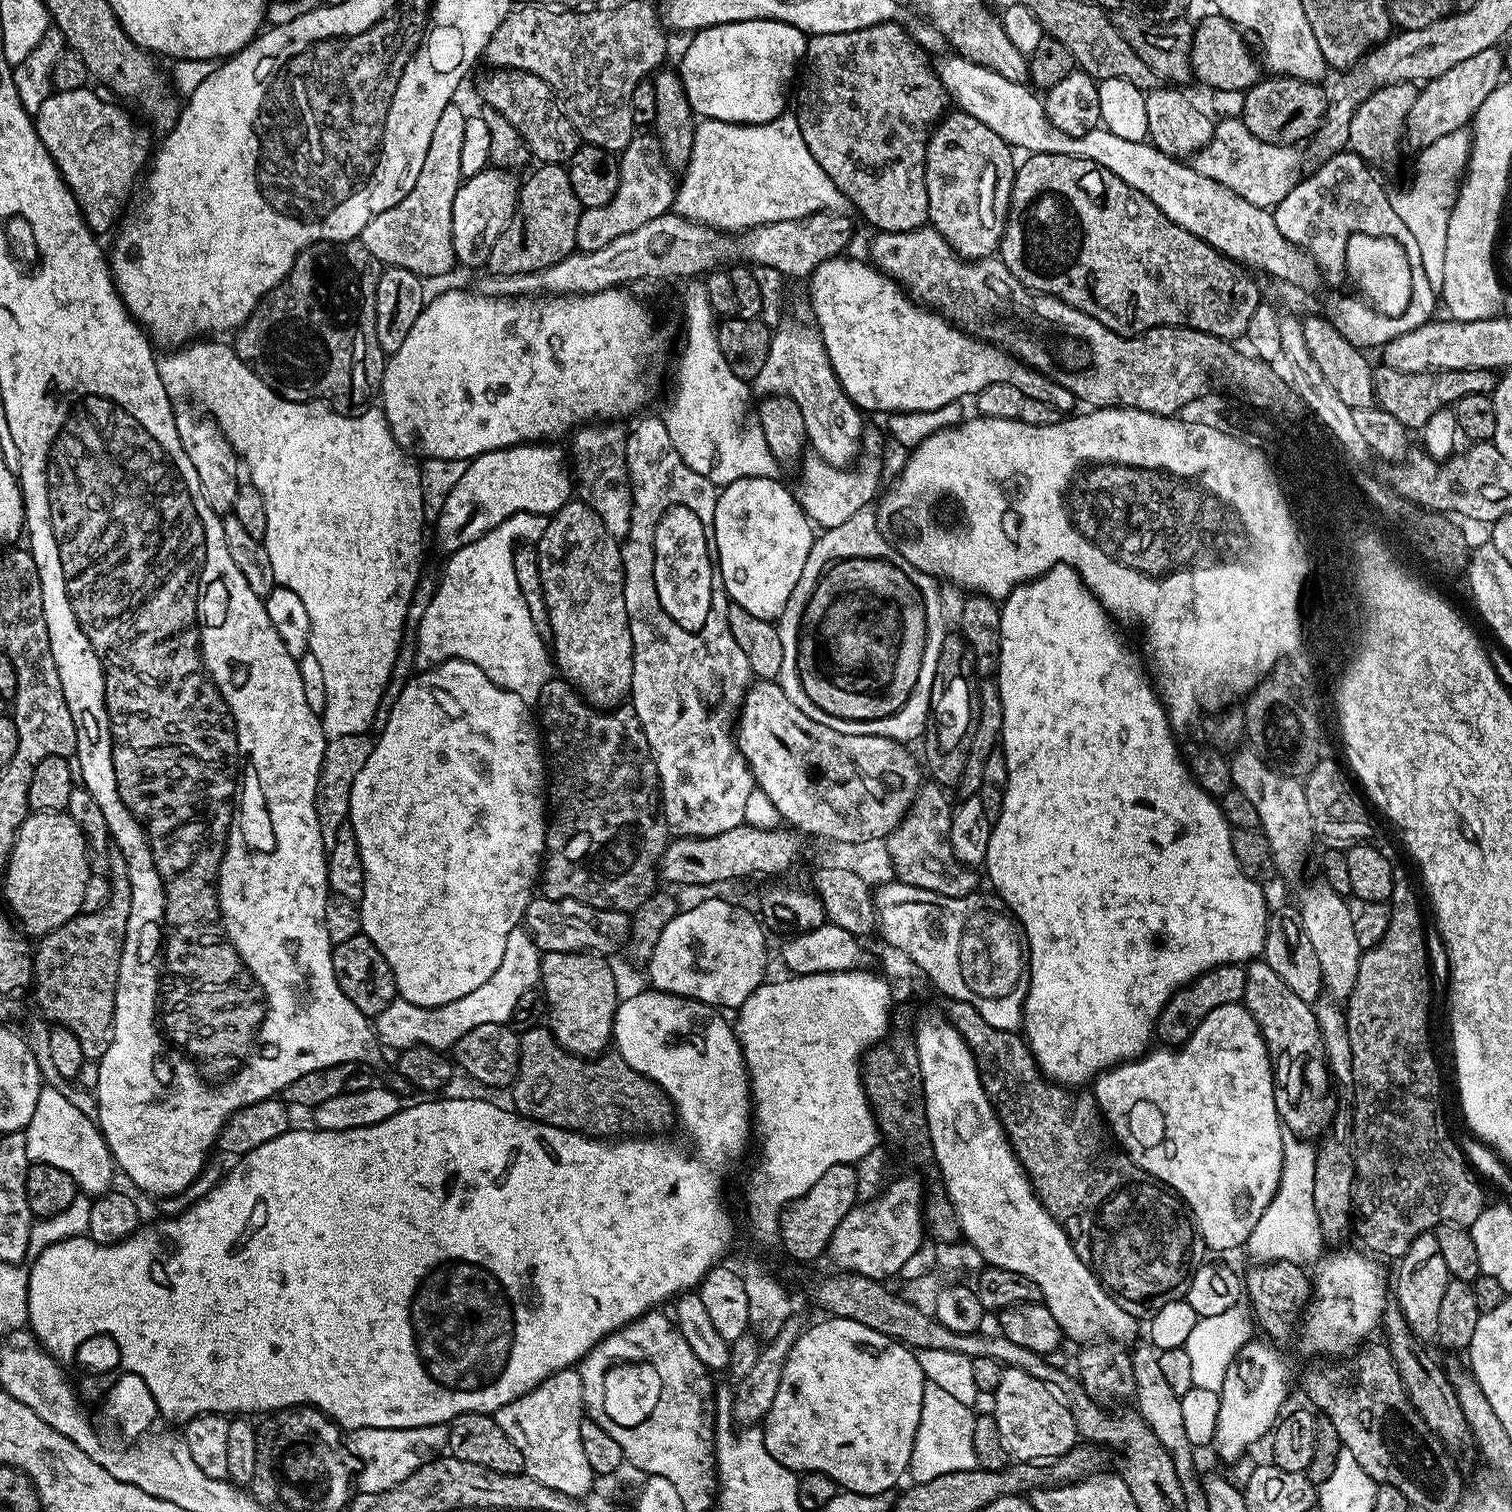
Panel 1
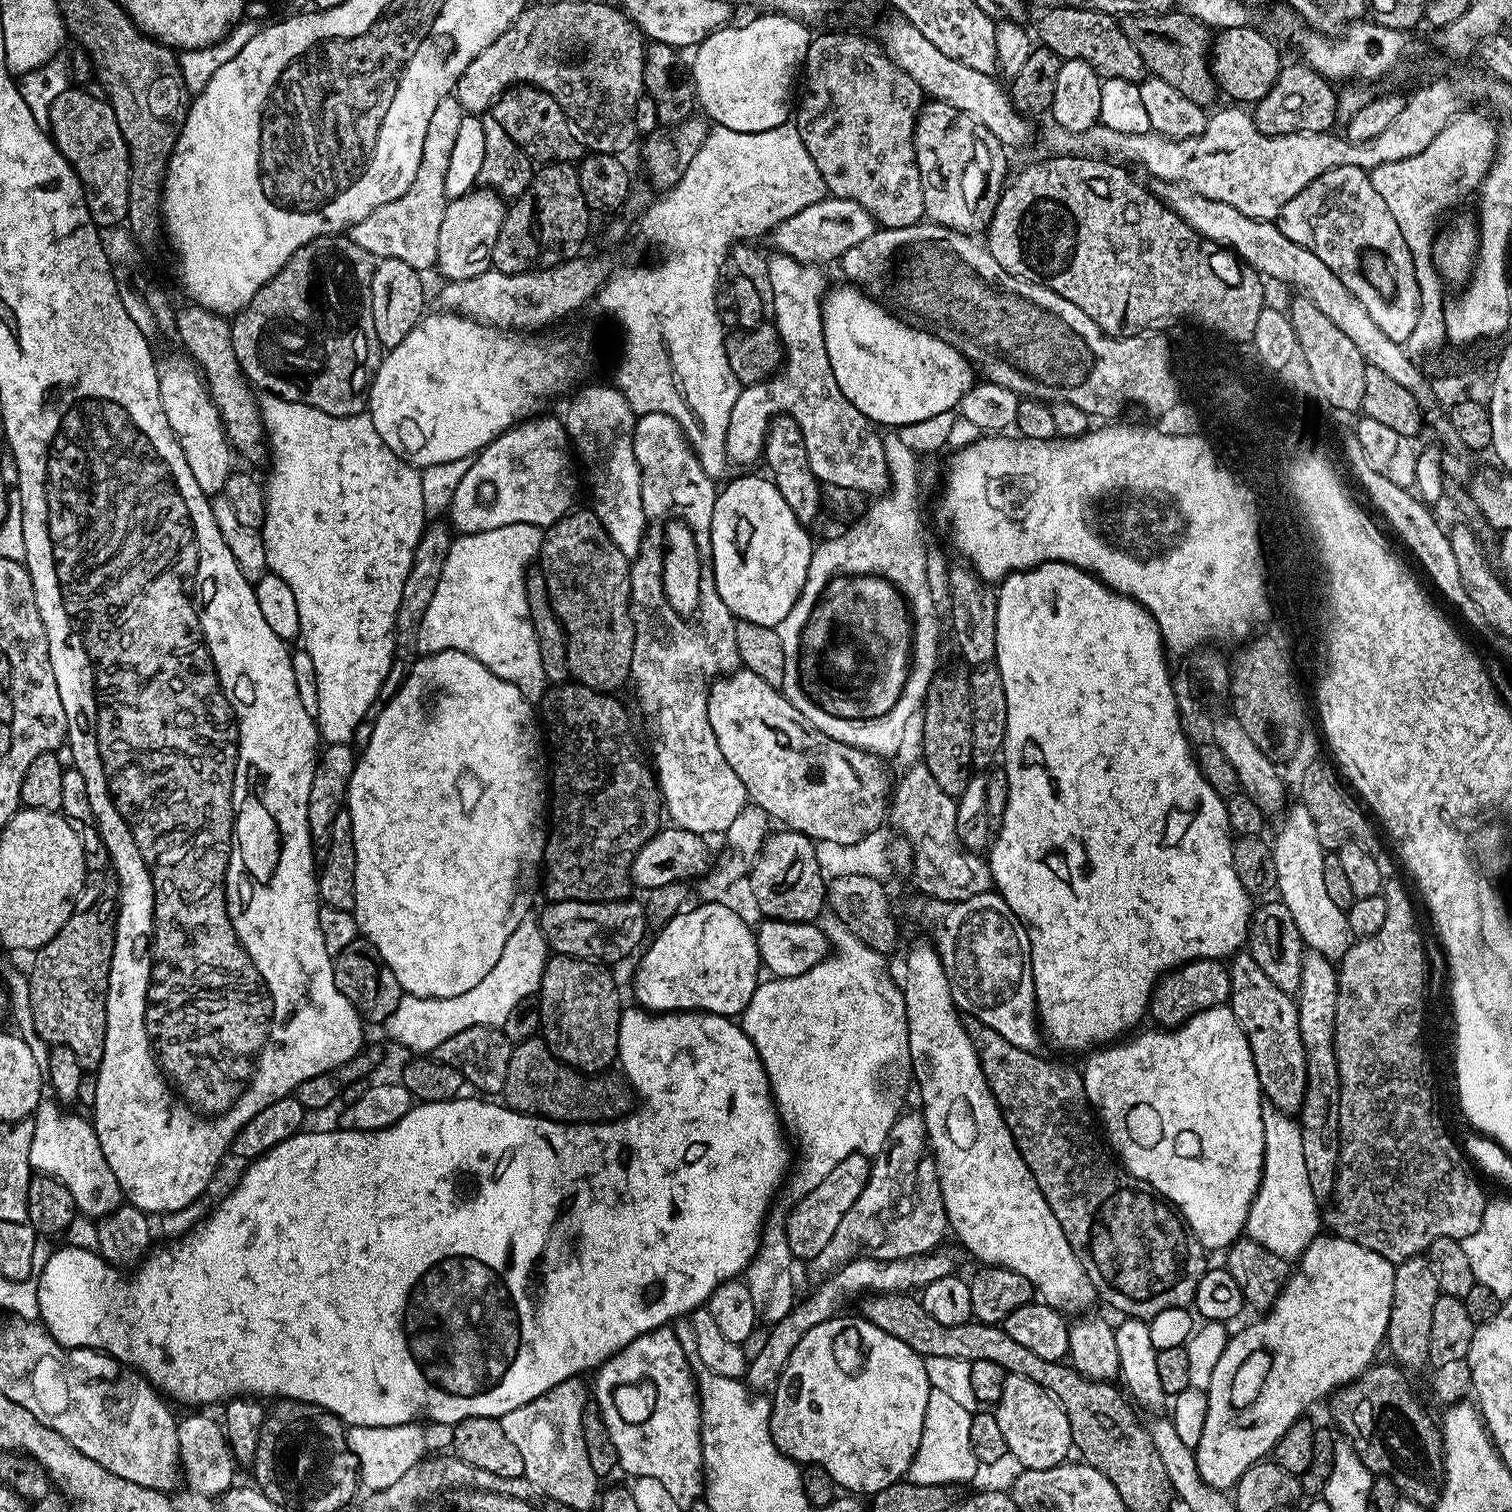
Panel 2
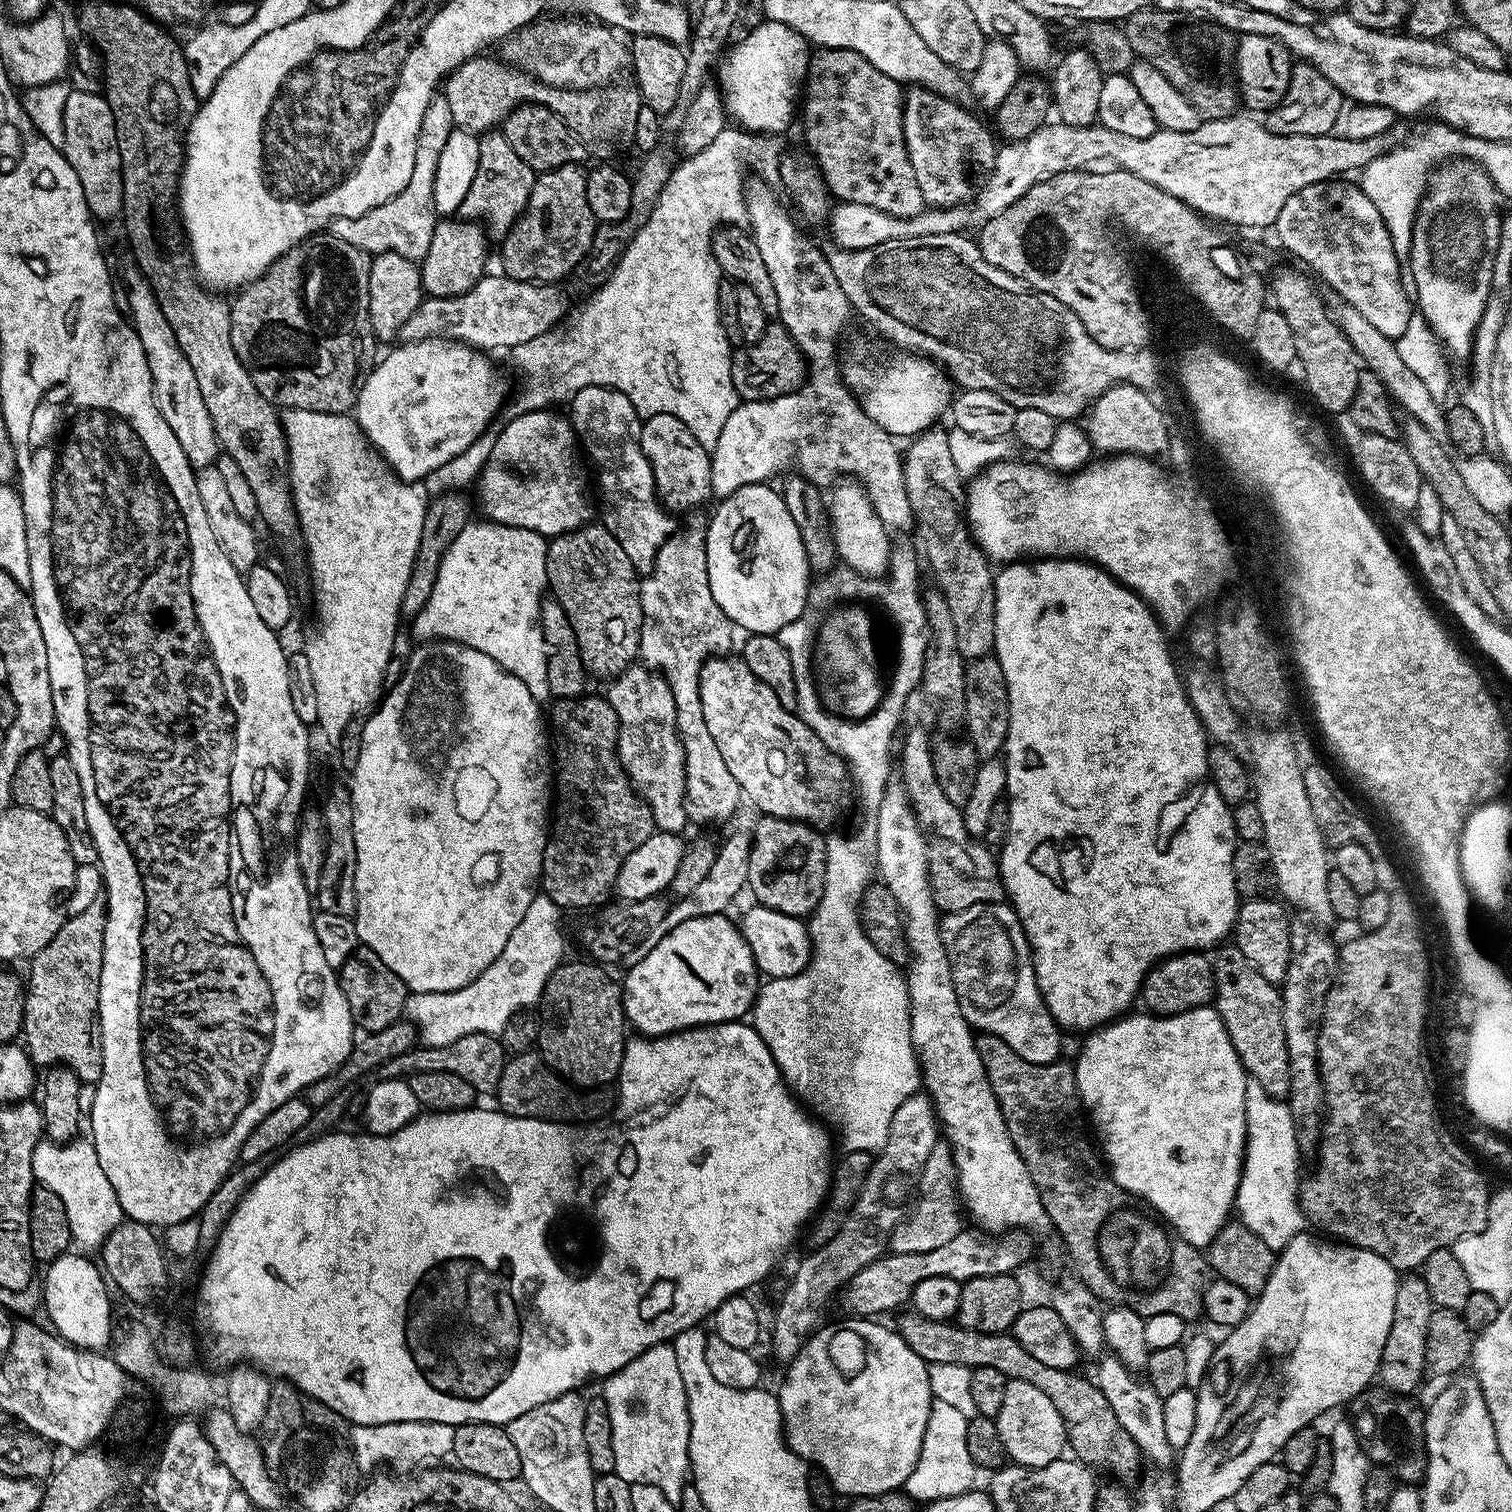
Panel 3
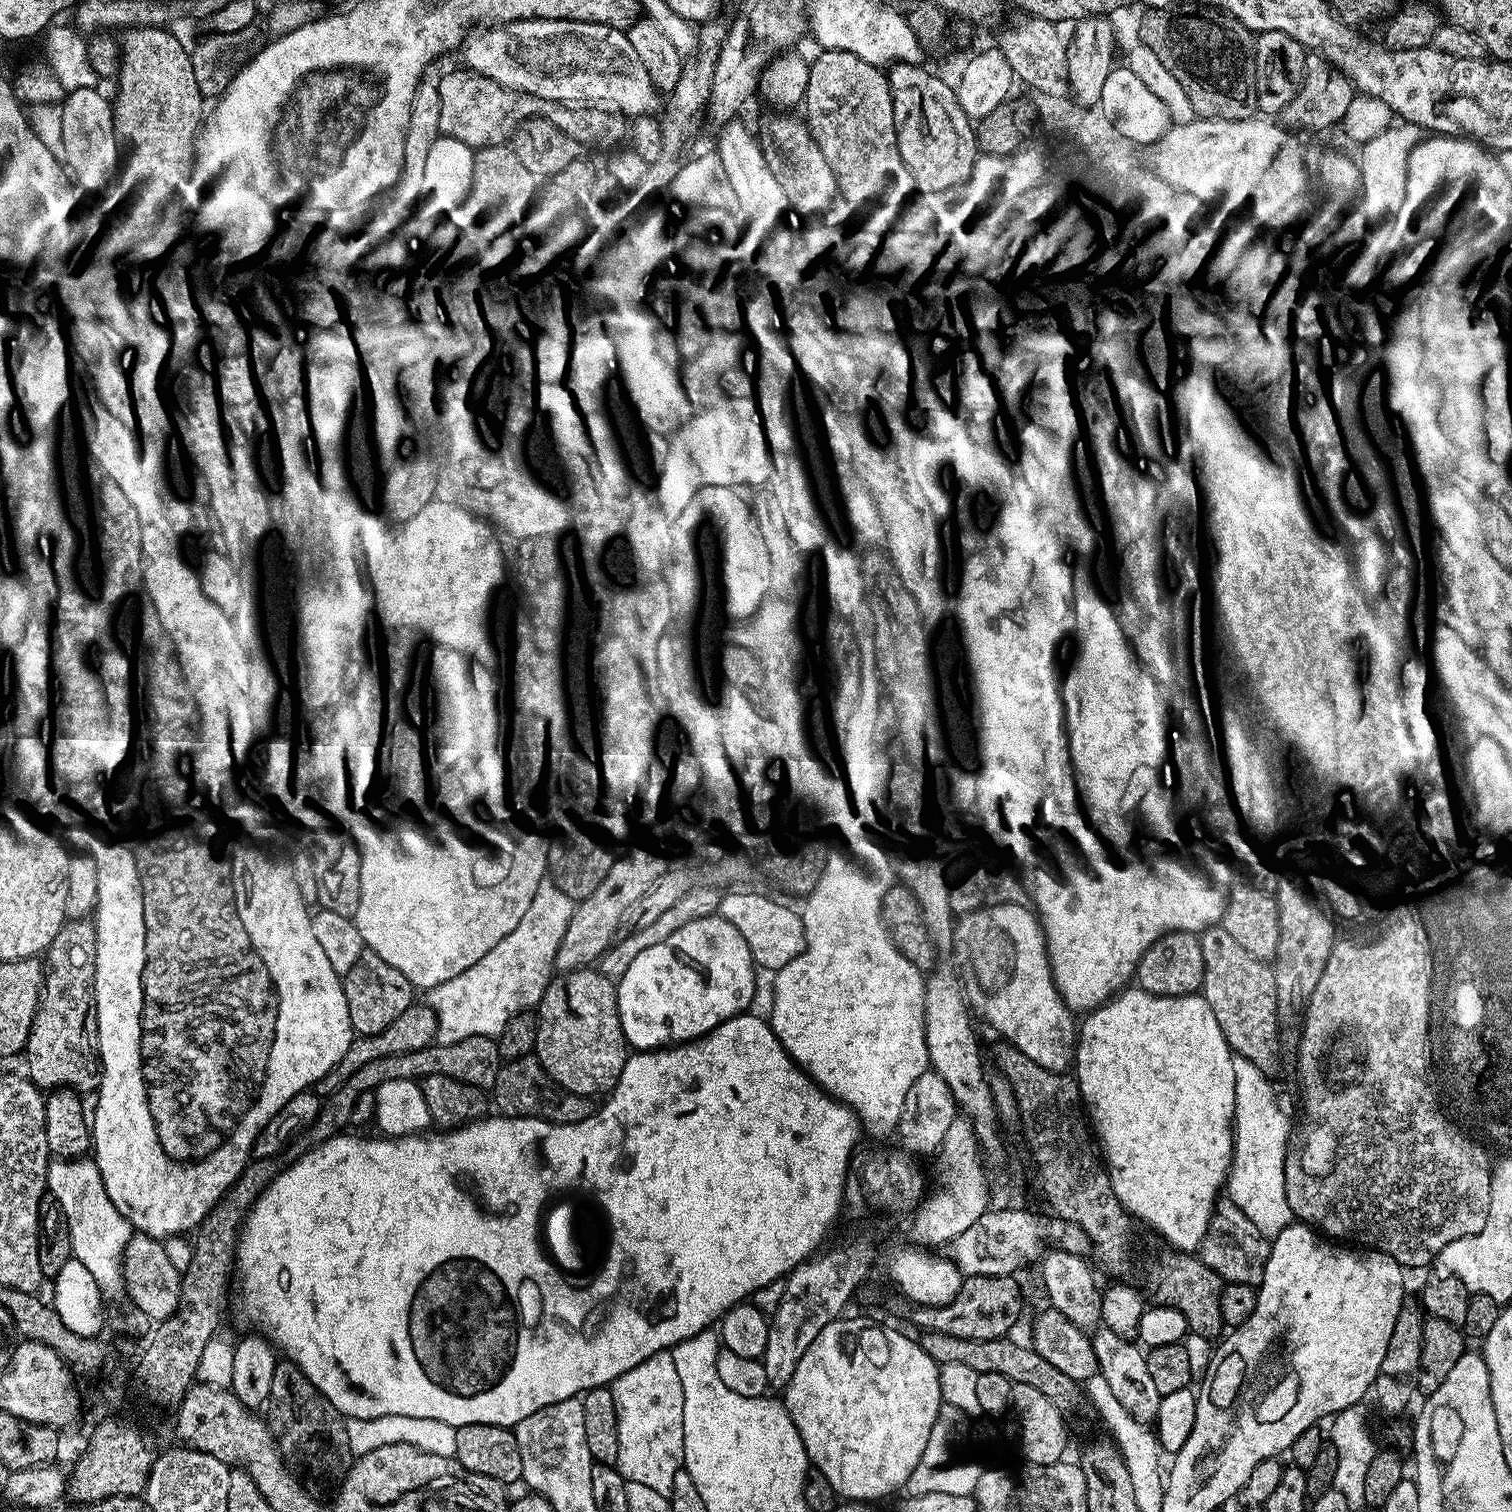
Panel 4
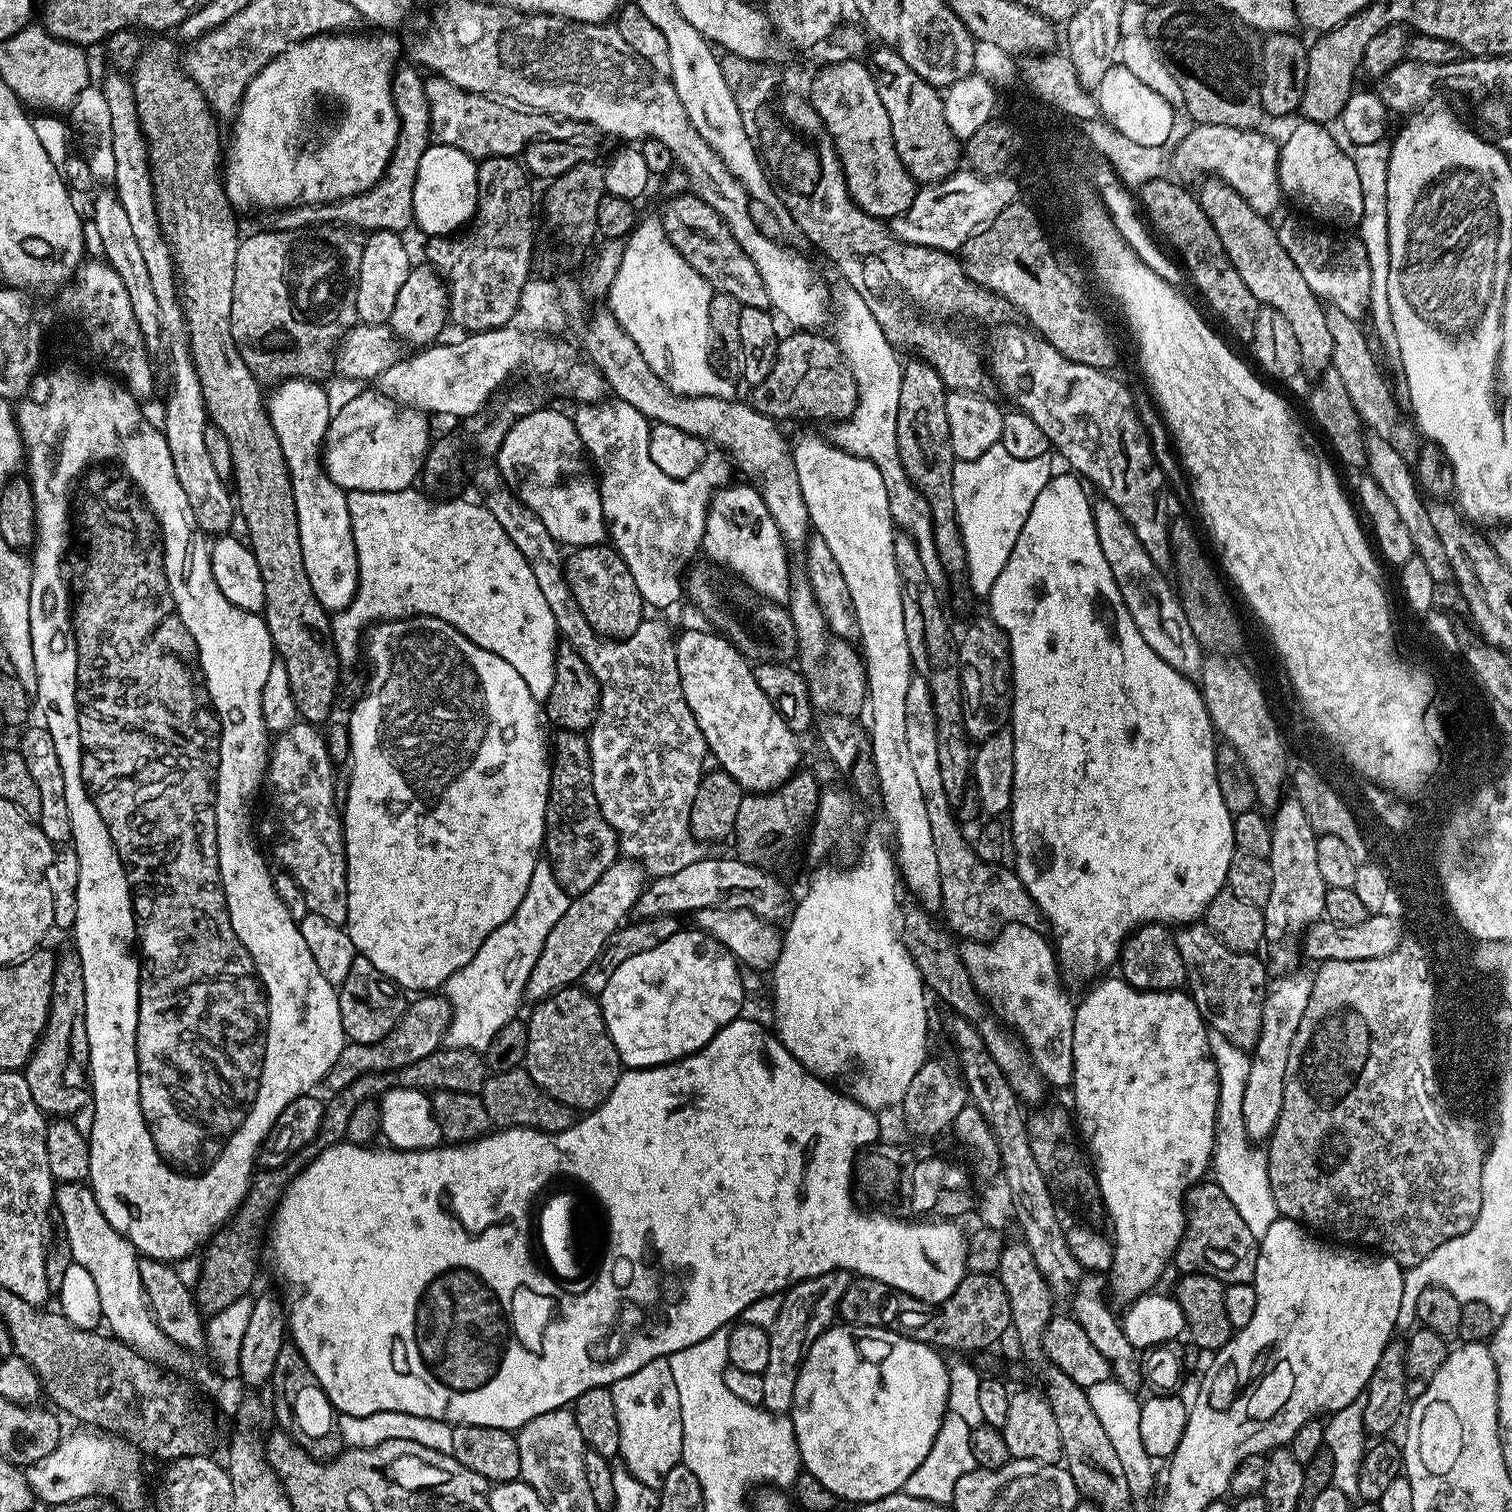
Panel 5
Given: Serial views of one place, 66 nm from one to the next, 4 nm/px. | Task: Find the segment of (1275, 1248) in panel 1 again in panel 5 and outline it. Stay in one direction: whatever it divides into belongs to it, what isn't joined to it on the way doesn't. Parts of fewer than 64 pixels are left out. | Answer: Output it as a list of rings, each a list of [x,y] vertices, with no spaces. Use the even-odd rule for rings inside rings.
[[[1213,1031],[1209,1035],[1208,1048],[1212,1051],[1212,1060],[1216,1064],[1218,1082],[1220,1083],[1218,1107],[1216,1108],[1216,1148],[1212,1152],[1210,1165],[1211,1171],[1213,1173],[1216,1171],[1214,1183],[1222,1186],[1226,1198],[1230,1198],[1230,1202],[1234,1202],[1234,1210],[1238,1210],[1238,1214],[1242,1214],[1242,1222],[1246,1222],[1246,1226],[1250,1226],[1250,1234],[1254,1234],[1259,1238],[1266,1234],[1266,1230],[1270,1230],[1270,1226],[1278,1219],[1278,1213],[1270,1190],[1270,1182],[1268,1181],[1267,1155],[1261,1149],[1259,1152],[1256,1149],[1259,1147],[1254,1146],[1253,1141],[1248,1139],[1248,1131],[1244,1125],[1244,1115],[1242,1114],[1242,1096],[1246,1094],[1246,1080],[1250,1074],[1252,1062],[1249,1053],[1245,1049],[1234,1046],[1218,1031]]]

